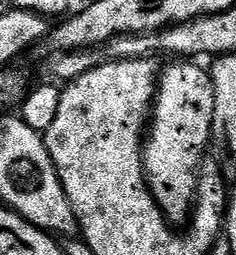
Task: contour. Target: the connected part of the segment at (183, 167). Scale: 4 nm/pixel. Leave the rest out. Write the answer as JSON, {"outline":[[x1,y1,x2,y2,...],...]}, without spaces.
{"outline":[[176,60,173,66,163,67,162,73,158,78,158,85,156,87,156,100,152,107,152,117,150,119,150,125,146,131,146,141,144,144,144,176,148,180,148,188,151,190,154,200,162,208,162,212,168,221,173,224,179,224,179,222,187,223,192,217,192,208,196,200,196,185,200,179,200,168,206,161,206,155,204,153,208,150,208,145,212,142,212,130,216,126,216,117,214,116,214,84,212,83,211,73,207,69,204,70,200,66,195,66,195,61,192,60]]}

